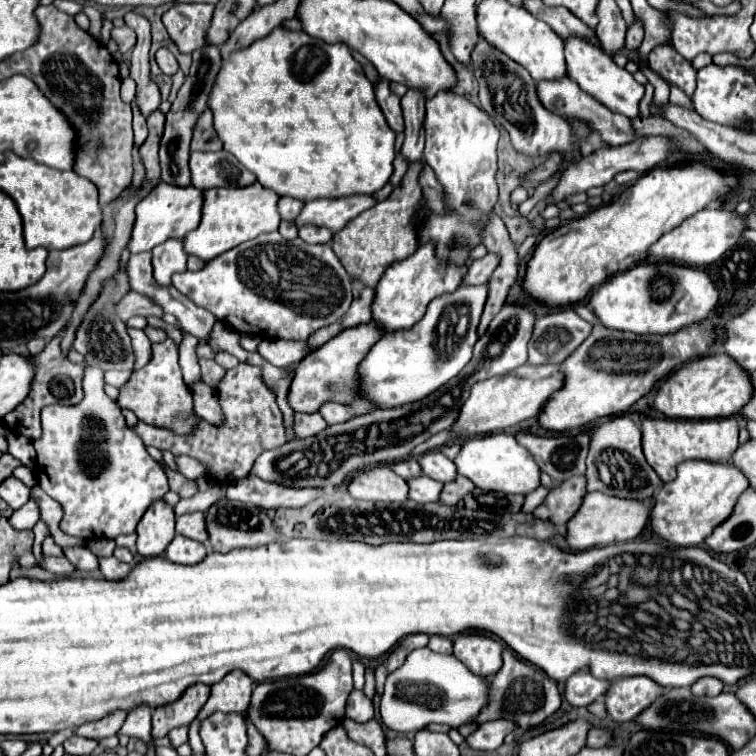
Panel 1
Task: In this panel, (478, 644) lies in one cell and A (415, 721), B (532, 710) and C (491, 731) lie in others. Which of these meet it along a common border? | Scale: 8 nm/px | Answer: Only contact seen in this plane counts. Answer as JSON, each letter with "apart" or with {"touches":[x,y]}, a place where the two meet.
{"A":{"touches":[467,667]},"B":{"touches":[501,660]},"C":"apart"}

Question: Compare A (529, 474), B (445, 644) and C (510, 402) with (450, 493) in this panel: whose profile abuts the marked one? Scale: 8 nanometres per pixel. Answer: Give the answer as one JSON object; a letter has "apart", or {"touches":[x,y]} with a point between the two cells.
{"A":{"touches":[470,480]},"B":"apart","C":"apart"}

